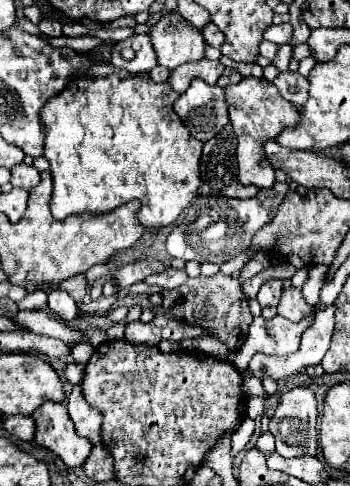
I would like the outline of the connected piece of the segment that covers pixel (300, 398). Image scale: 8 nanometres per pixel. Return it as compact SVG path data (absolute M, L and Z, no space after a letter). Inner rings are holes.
M295 387L289 393L281 397L281 403L277 411L273 413L269 421L269 433L277 441L277 453L281 457L299 457L299 455L317 455L317 431L315 431L315 421L317 421L317 401L311 389L307 387Z

